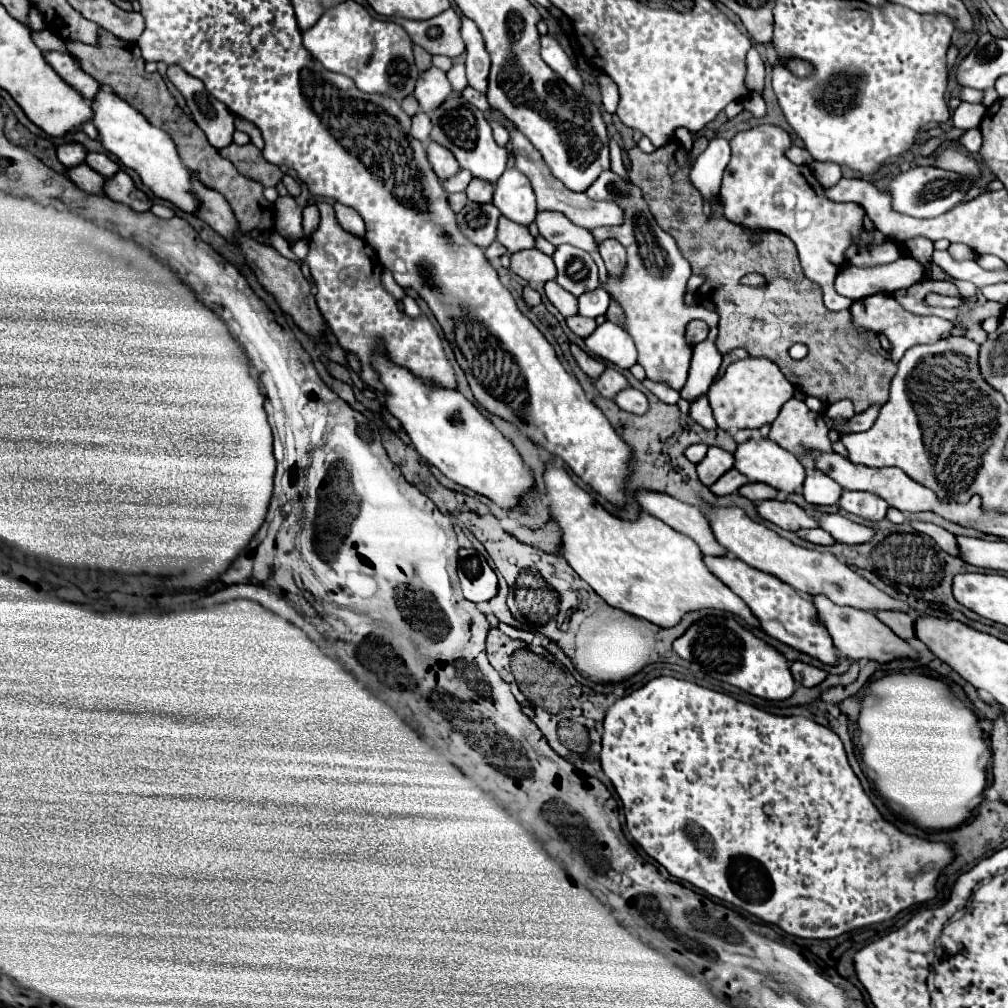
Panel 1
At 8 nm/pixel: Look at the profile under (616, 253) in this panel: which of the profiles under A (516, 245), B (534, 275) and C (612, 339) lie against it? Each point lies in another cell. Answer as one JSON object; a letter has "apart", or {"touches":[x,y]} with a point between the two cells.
{"A":"apart","B":"apart","C":"apart"}

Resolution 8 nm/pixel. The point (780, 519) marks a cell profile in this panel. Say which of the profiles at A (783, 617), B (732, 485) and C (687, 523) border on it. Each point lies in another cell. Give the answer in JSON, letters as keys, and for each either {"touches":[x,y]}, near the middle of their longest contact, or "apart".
{"A":"apart","B":"apart","C":"apart"}

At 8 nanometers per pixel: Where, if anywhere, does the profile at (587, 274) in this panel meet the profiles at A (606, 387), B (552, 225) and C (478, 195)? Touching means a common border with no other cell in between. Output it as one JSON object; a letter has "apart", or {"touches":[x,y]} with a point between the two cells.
{"A":"apart","B":{"touches":[589,253]},"C":"apart"}

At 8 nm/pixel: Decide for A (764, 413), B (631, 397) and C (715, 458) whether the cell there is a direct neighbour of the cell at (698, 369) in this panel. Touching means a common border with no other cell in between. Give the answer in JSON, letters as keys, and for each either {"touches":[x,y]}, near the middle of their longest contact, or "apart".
{"A":{"touches":[710,384]},"B":"apart","C":"apart"}

